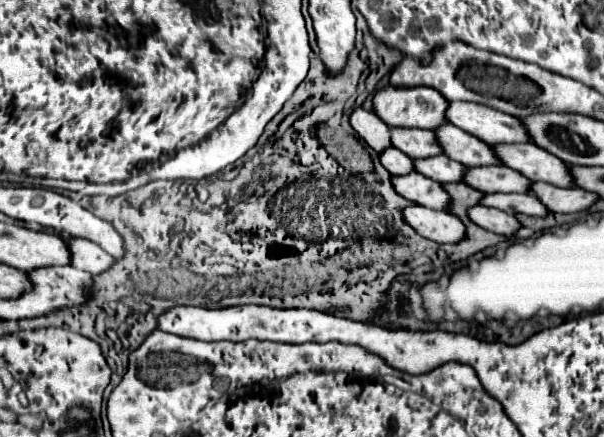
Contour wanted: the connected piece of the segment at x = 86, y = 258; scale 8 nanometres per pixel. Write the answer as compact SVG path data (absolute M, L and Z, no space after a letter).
M59 233L59 237L65 239L65 245L69 247L73 267L81 271L89 271L91 275L97 275L113 265L113 257L105 253L101 247L97 247L95 243L81 237L67 235L67 233Z

